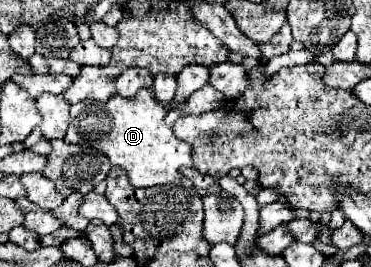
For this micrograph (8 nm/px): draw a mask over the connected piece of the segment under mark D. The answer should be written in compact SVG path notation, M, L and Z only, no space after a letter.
M141 89L135 97L125 99L111 95L107 103L85 101L71 107L71 121L65 135L67 143L91 145L103 149L111 165L119 165L127 171L129 181L135 187L153 187L181 179L181 167L193 167L191 145L177 139L173 129L165 123L167 107L161 105L151 89Z

